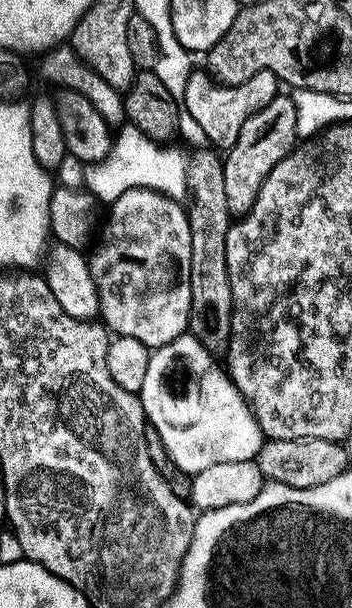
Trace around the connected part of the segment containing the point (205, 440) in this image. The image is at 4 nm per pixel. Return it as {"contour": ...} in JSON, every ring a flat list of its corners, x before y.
{"contour":[[189,332,169,342,164,350,174,361,166,366,170,382,159,384,162,395,147,401,145,408,149,425,153,433,155,430,162,437,171,460,182,466,186,476,193,476,211,464,257,459,264,441,262,427,254,418,250,403,234,387,234,379,221,365,214,363,215,355,204,349]]}

